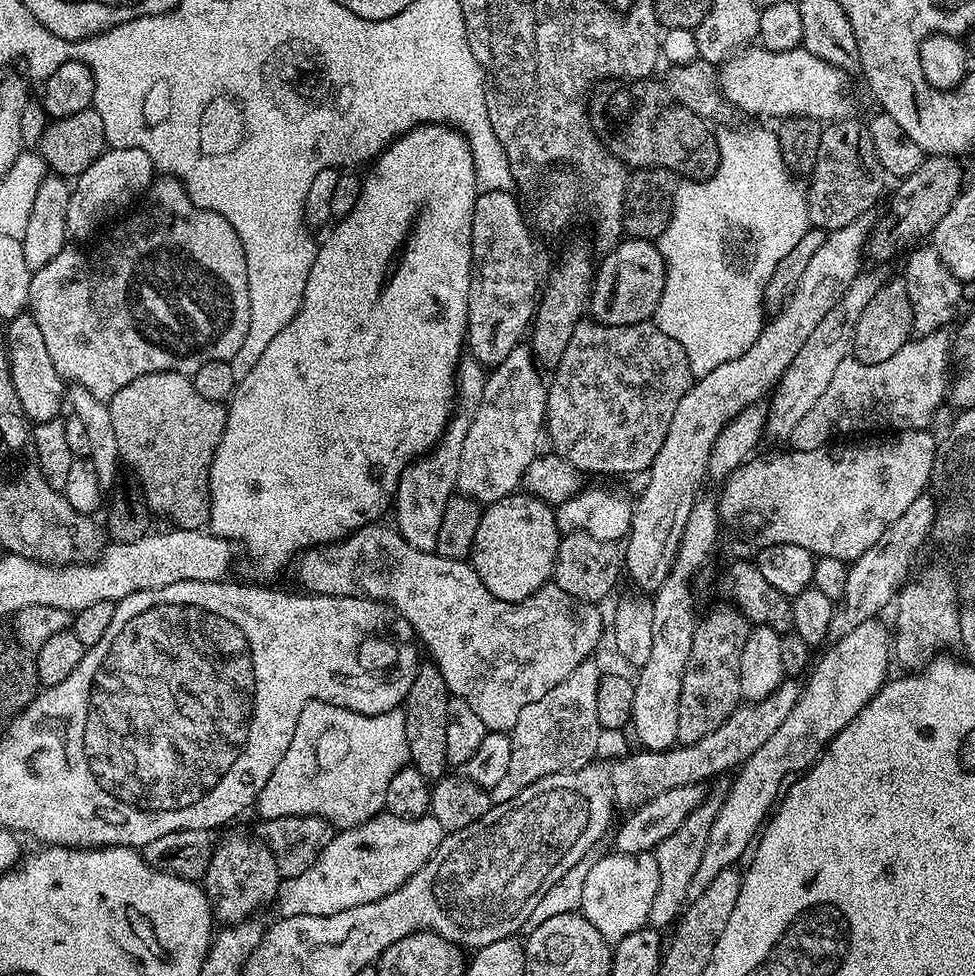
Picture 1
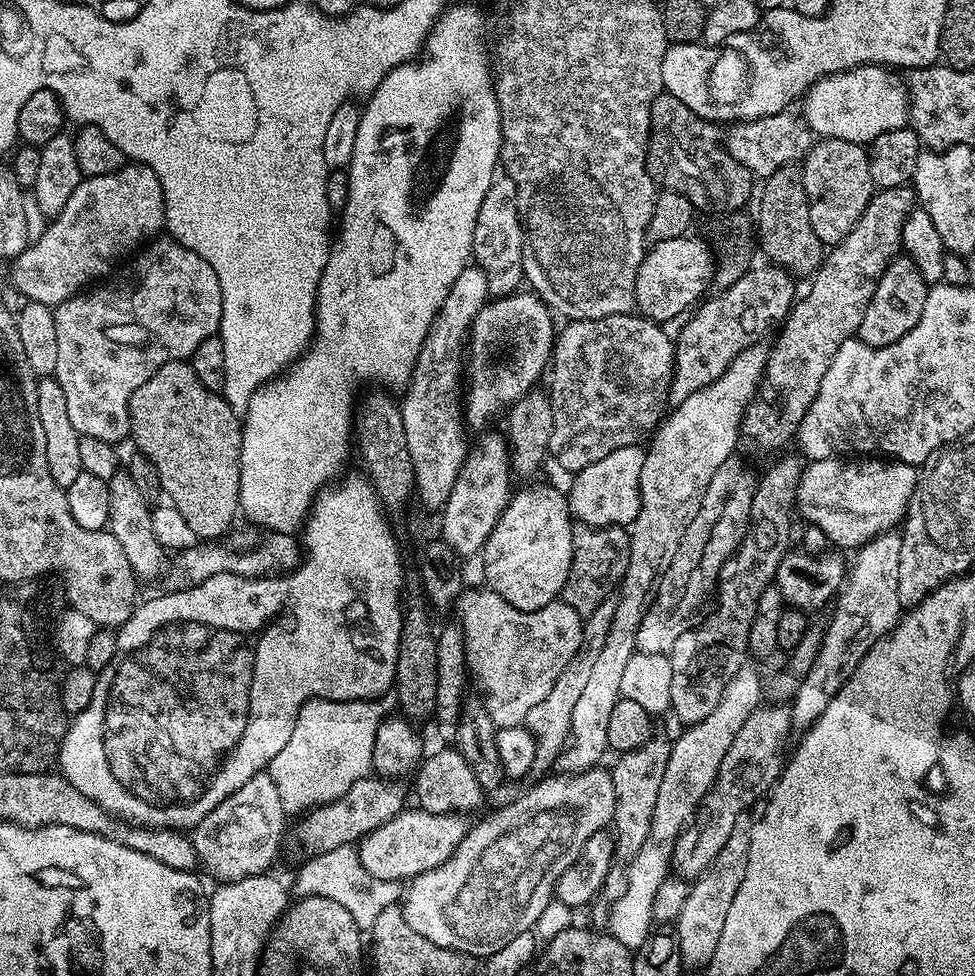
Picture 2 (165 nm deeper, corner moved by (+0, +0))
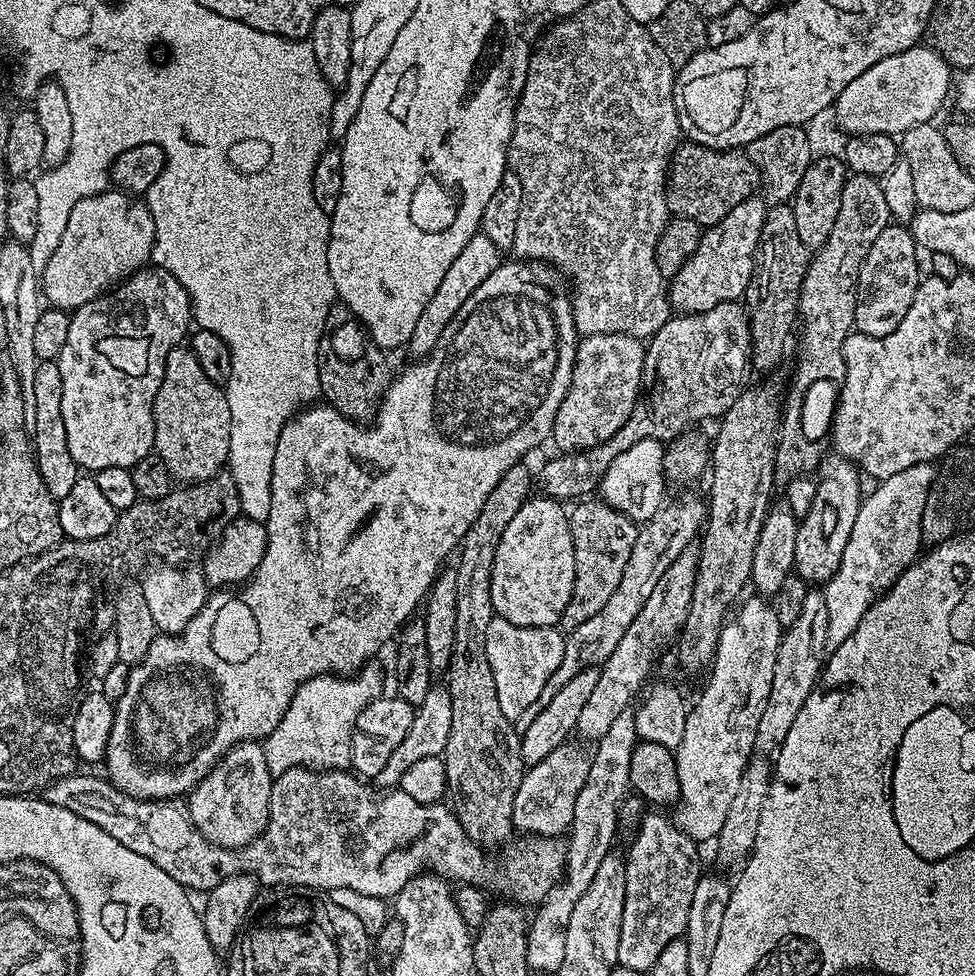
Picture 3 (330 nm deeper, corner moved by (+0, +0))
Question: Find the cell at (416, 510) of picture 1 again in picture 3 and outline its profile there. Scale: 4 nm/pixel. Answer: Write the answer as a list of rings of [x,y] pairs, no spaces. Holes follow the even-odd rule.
[[[482,234],[472,236],[470,242],[466,242],[466,246],[462,246],[462,254],[458,254],[458,258],[454,258],[450,270],[446,272],[446,278],[442,280],[438,290],[426,304],[422,318],[418,318],[418,326],[414,328],[410,348],[420,352],[419,354],[432,352],[434,346],[440,343],[442,334],[448,325],[455,319],[462,302],[466,302],[466,298],[470,298],[470,294],[474,294],[474,290],[478,290],[478,286],[482,286],[482,282],[486,282],[486,278],[490,278],[490,274],[494,274],[494,270],[500,267],[501,263],[502,253],[494,246],[494,242],[490,242],[490,238],[486,238]]]

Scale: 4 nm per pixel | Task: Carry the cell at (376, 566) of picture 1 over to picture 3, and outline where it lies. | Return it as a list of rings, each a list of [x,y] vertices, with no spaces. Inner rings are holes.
[[[493,615],[490,630],[486,630],[486,654],[494,674],[498,706],[502,706],[502,714],[506,714],[508,720],[515,722],[525,708],[534,706],[542,694],[542,686],[550,682],[550,674],[554,674],[562,662],[565,639],[559,627],[523,628]]]

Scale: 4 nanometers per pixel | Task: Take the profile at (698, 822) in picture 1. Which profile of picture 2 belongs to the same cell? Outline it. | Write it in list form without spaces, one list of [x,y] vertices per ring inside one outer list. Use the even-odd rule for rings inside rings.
[[[764,702],[759,708],[755,708],[750,718],[742,722],[742,730],[738,730],[734,742],[730,742],[730,750],[726,750],[726,758],[722,758],[714,786],[701,802],[695,820],[685,828],[674,846],[672,868],[675,875],[689,882],[699,879],[712,865],[714,858],[718,858],[718,853],[722,851],[722,846],[726,846],[730,834],[734,834],[741,823],[740,815],[756,803],[759,805],[776,787],[782,771],[784,747],[788,744],[788,735],[793,735],[794,729],[791,707],[784,702],[771,703]]]

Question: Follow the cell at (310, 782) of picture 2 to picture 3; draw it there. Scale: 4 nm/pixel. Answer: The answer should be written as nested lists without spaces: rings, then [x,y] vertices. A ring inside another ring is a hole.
[[[329,674],[315,676],[300,685],[280,719],[279,726],[262,746],[268,769],[274,776],[286,773],[293,767],[344,770],[351,765],[349,742],[357,716],[370,701],[378,700],[384,694],[380,677],[361,675],[364,674],[352,676],[352,684],[348,683],[347,677]]]

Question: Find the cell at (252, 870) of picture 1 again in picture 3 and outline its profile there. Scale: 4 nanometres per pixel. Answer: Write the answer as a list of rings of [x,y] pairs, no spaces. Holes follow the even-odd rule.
[[[248,746],[245,760],[233,768],[213,767],[212,771],[196,785],[191,793],[192,822],[214,848],[241,849],[260,837],[268,826],[270,790],[274,775],[267,766],[267,758],[256,746]]]

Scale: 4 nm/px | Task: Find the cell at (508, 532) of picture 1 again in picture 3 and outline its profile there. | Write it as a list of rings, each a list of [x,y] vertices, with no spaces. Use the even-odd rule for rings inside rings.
[[[551,498],[536,499],[528,499],[522,510],[514,514],[514,522],[506,526],[506,534],[502,534],[498,542],[498,554],[494,554],[492,571],[492,606],[495,615],[511,624],[523,628],[550,628],[559,625],[566,602],[570,602],[574,586],[574,546],[565,505]]]

